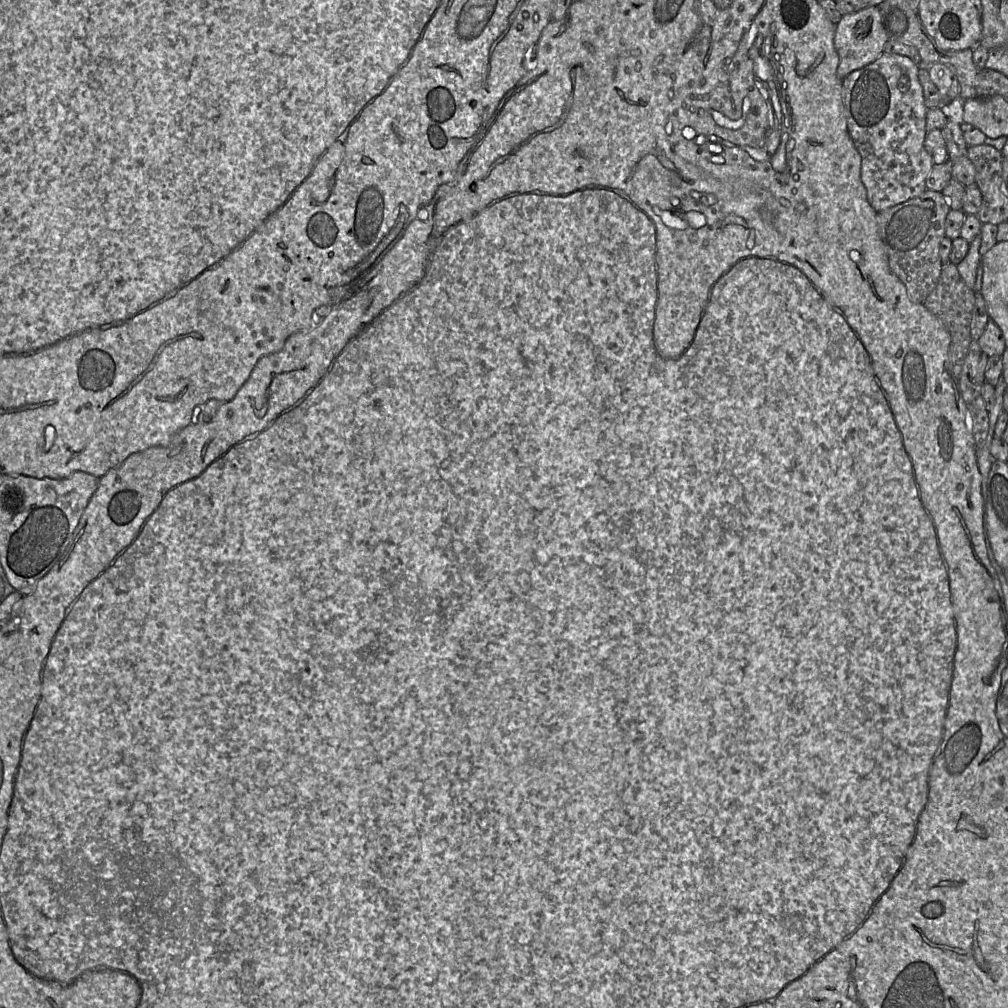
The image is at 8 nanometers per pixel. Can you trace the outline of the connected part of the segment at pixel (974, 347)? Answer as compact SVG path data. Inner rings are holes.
M972 340L958 373L960 392L971 418L976 451L979 446L983 446L989 431L989 412L982 396L988 358L978 341Z

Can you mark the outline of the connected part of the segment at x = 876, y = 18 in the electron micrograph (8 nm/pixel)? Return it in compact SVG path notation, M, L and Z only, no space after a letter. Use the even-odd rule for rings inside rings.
M870 6L857 12L842 15L836 25L834 36L834 46L839 56L838 77L844 79L851 72L874 62L884 52L887 40L879 7Z

